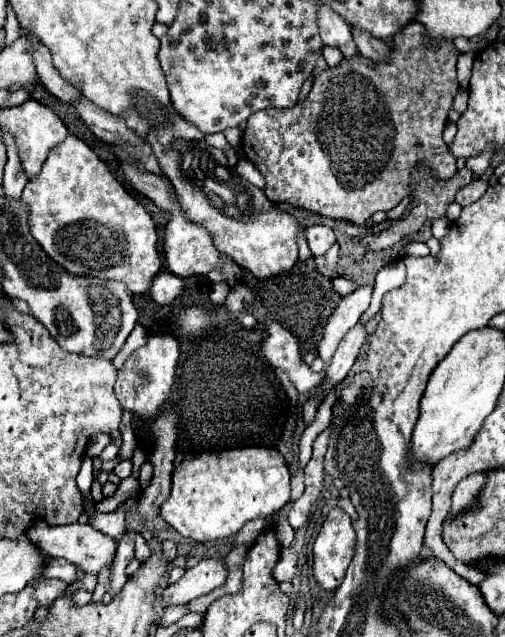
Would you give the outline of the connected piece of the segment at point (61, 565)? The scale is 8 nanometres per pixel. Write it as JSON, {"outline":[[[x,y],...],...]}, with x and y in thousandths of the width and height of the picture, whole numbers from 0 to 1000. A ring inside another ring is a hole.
{"outline":[[[103,878],[103,884],[87,887],[83,906],[115,906],[131,915],[143,915],[150,906],[150,890],[143,884],[127,884],[127,878]]]}

